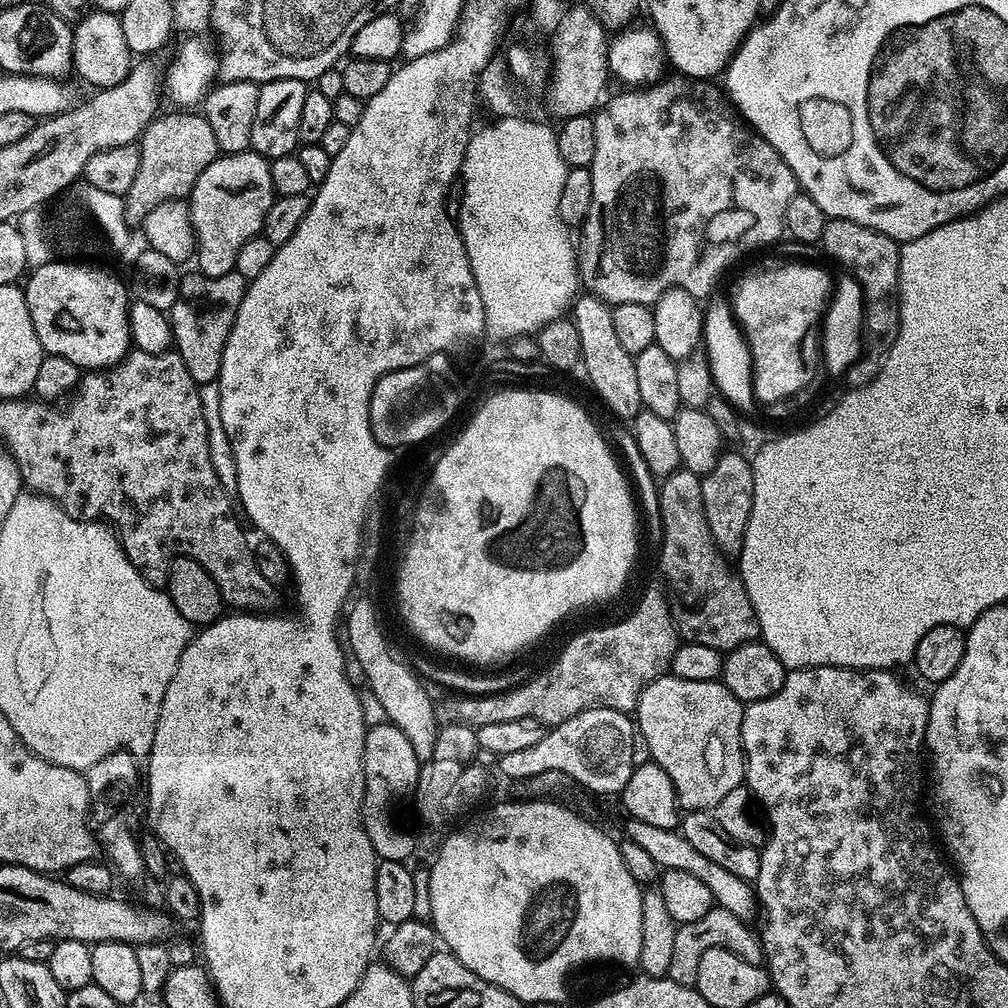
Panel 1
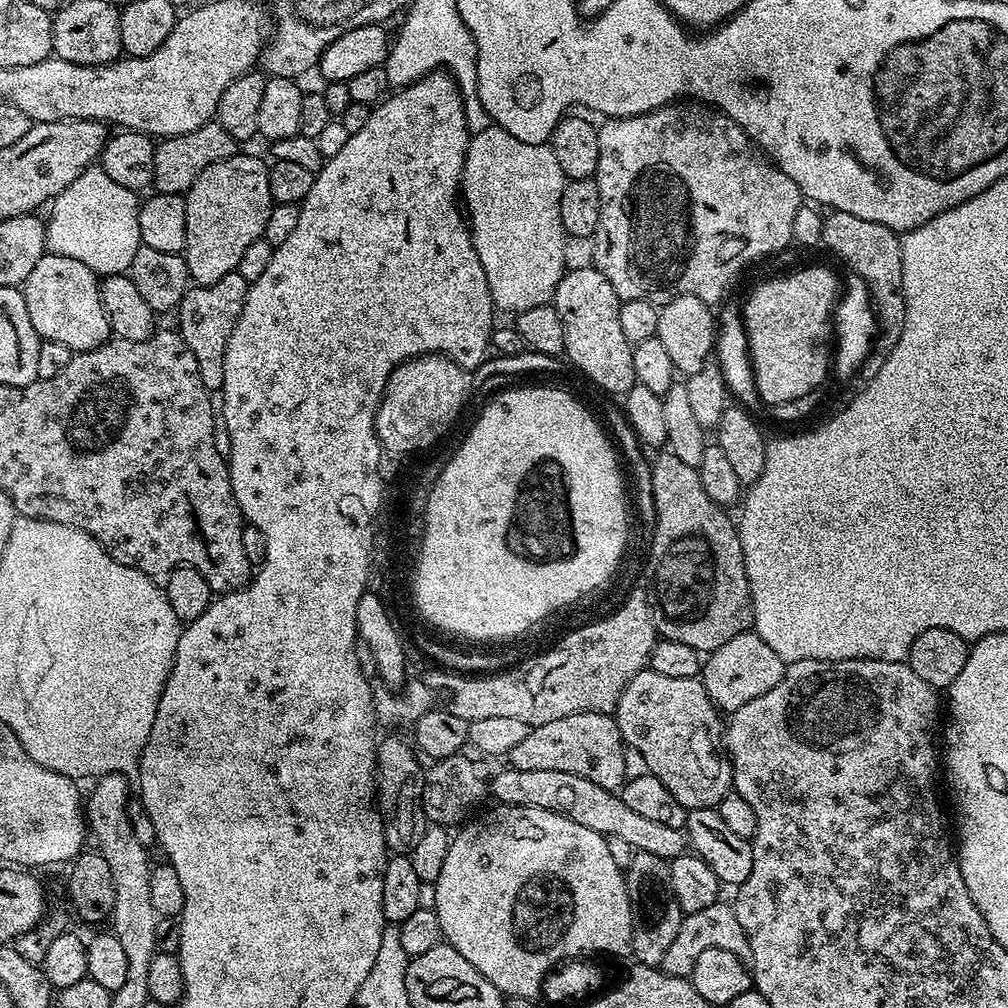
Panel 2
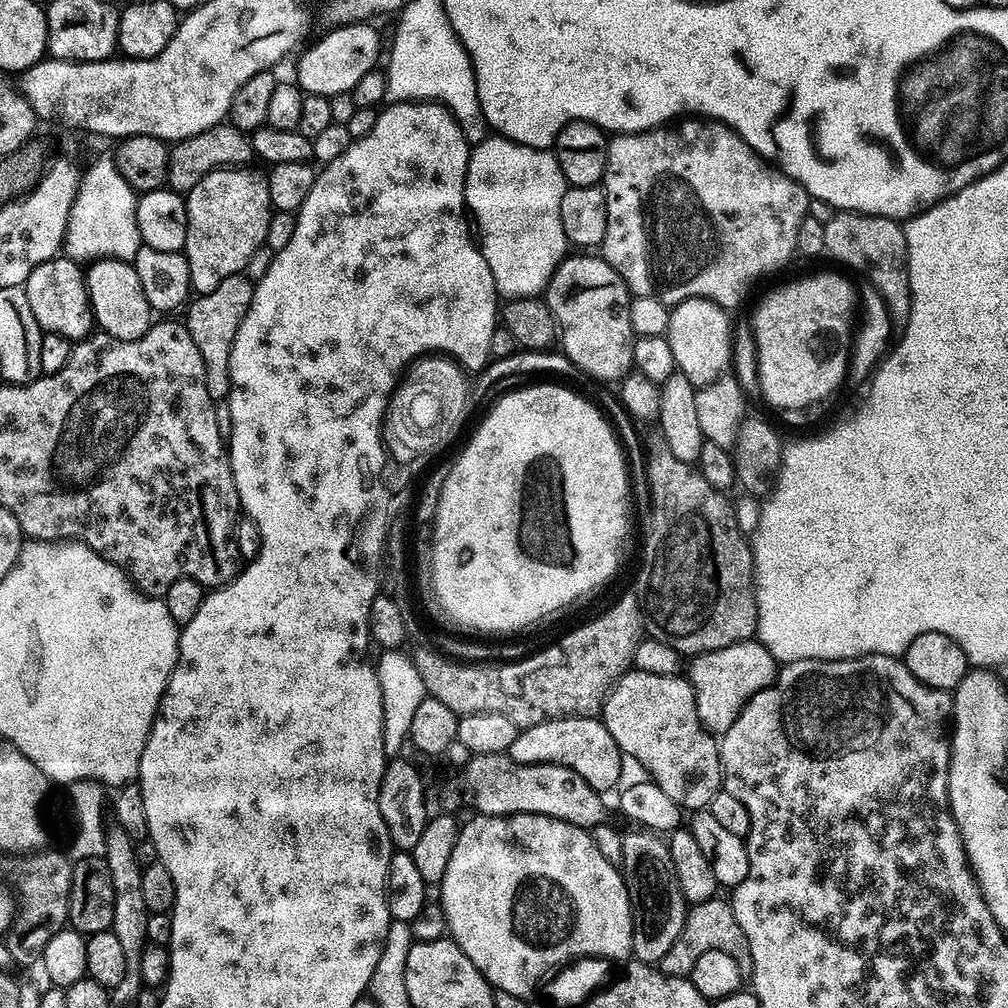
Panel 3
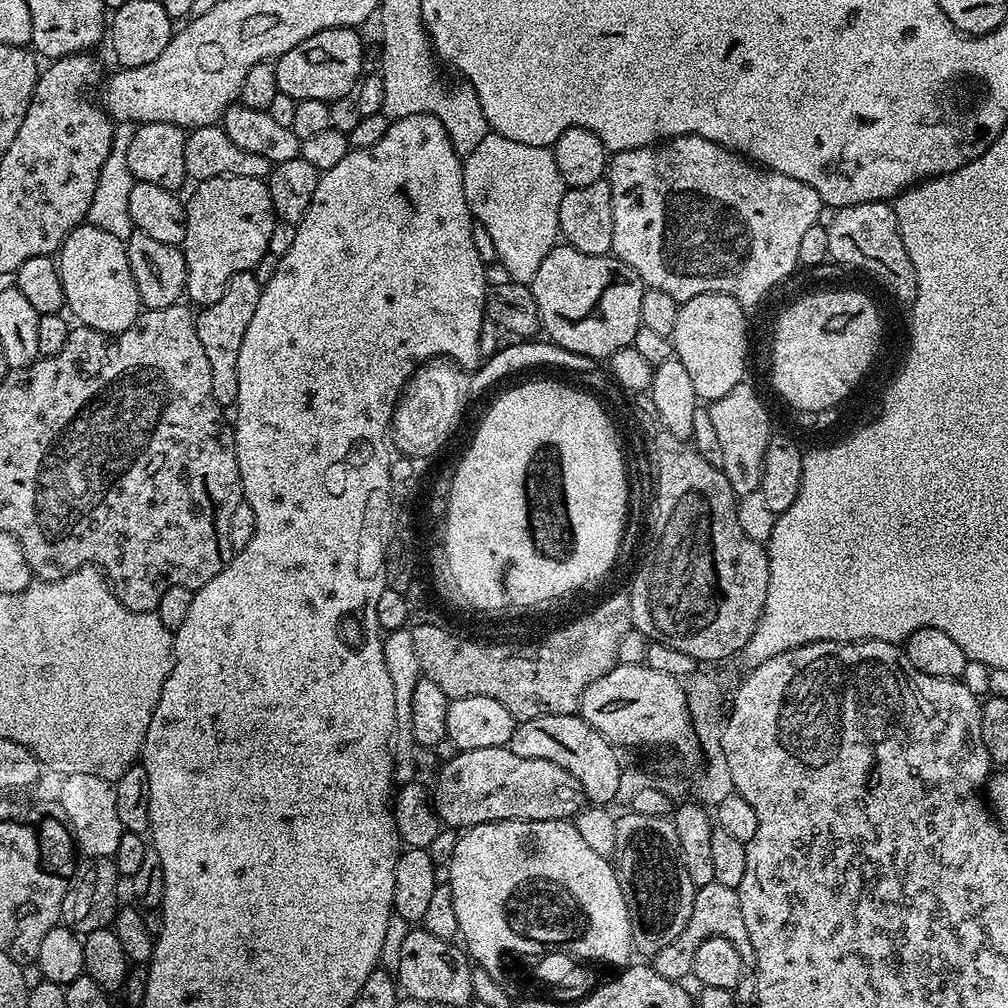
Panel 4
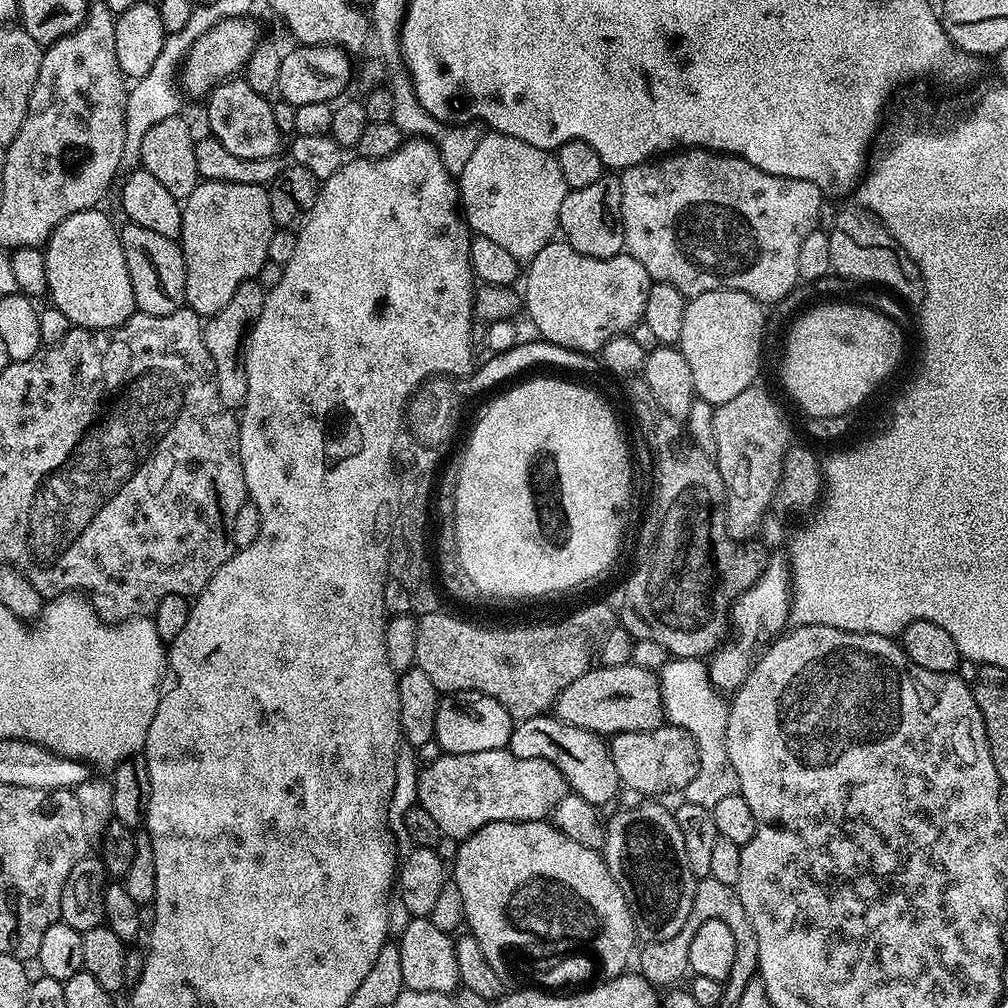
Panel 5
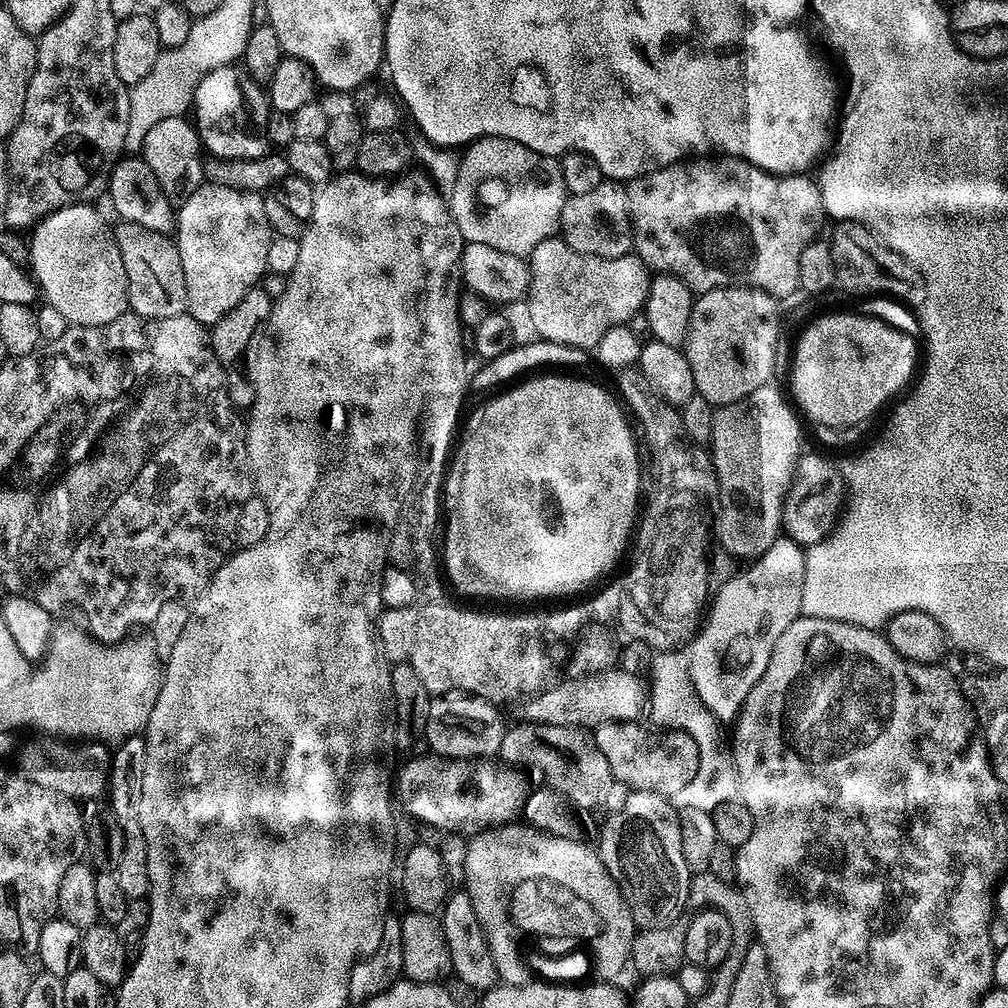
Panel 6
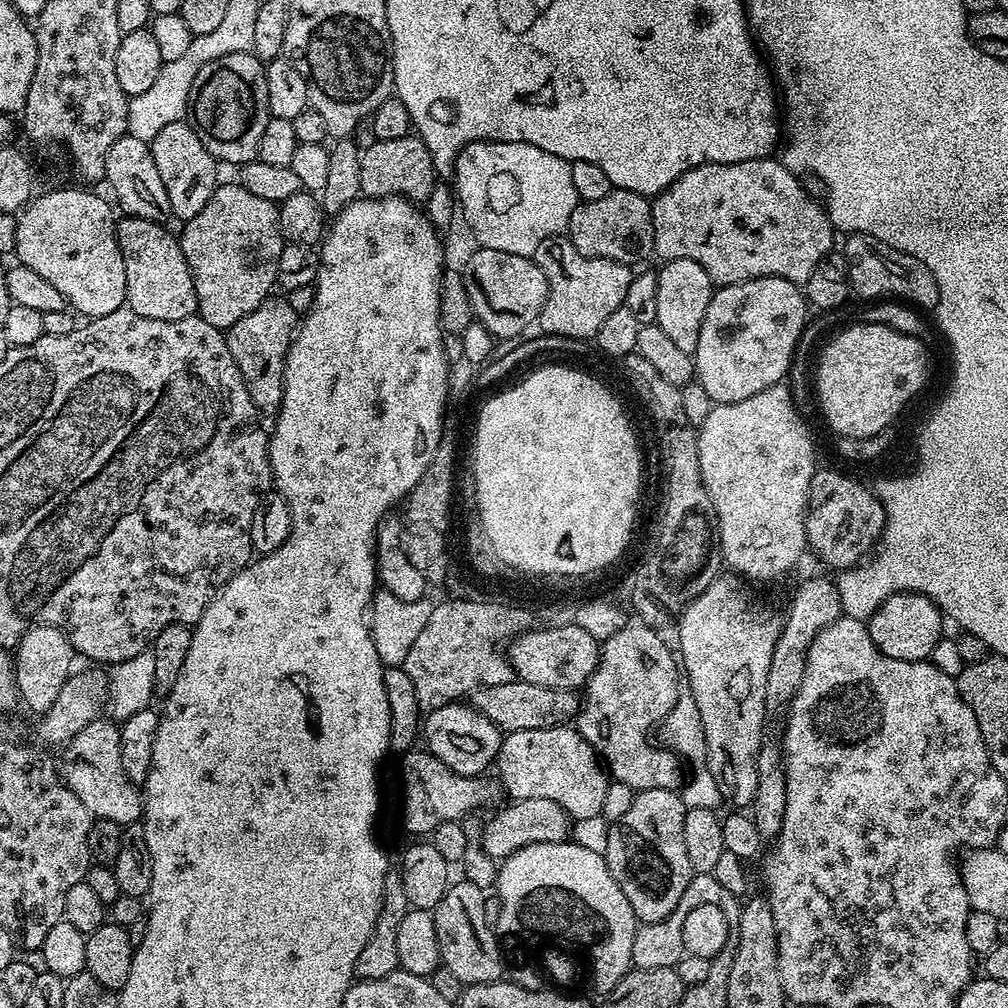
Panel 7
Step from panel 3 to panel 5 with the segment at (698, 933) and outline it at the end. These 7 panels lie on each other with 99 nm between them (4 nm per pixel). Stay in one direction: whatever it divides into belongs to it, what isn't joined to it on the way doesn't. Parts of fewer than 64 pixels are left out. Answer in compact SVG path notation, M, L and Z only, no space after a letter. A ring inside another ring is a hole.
M712 876L697 879L696 889L694 890L694 902L690 906L690 918L686 918L686 923L682 925L682 930L678 930L678 934L674 934L674 938L654 940L645 943L643 945L644 949L642 949L643 947L639 949L639 975L643 976L653 986L661 986L660 984L672 986L680 982L680 979L683 981L686 976L690 942L694 939L694 934L698 930L698 926L702 926L702 922L710 922L711 920L726 922L726 926L730 926L730 934L734 934L734 946L736 947L734 970L730 970L728 979L723 981L723 1003L731 1006L734 1002L738 1002L738 997L742 995L742 990L746 990L749 981L757 977L758 942L754 938L754 926L750 922L750 918L738 898L735 887L726 882L718 882Z

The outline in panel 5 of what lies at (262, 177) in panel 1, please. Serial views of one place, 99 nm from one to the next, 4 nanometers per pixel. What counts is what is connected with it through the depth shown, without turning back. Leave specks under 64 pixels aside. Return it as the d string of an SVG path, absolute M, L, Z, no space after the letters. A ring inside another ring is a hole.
M201 179L182 204L182 230L178 243L184 252L186 266L185 305L193 308L202 318L218 314L218 310L222 310L222 306L226 306L230 298L234 298L234 290L238 290L238 286L259 277L262 266L268 260L268 247L273 231L270 198L265 185L246 186L238 182Z

